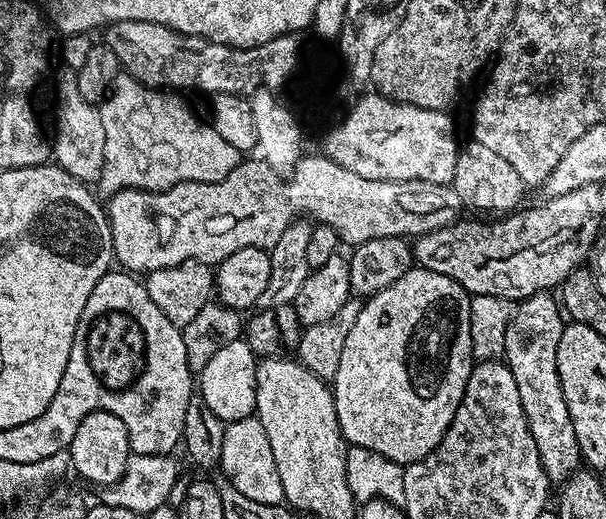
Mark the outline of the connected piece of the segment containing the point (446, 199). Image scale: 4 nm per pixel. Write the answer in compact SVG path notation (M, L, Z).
M324 153L303 154L293 174L288 177L275 173L260 157L249 157L245 160L238 162L236 169L227 173L227 177L223 177L223 181L218 183L180 183L165 191L140 191L129 187L108 196L107 214L114 260L129 273L167 269L171 265L179 265L192 259L216 265L231 257L231 253L239 253L239 249L273 247L275 241L279 241L283 229L287 229L287 225L298 222L302 217L317 219L313 221L335 229L342 244L356 245L371 241L375 237L396 235L416 237L458 222L460 215L457 214L462 214L463 211L459 193L455 193L450 184L414 179L371 181L367 177L359 177L359 173L351 173L351 169L343 169L343 165L335 165L335 161L331 161Z

